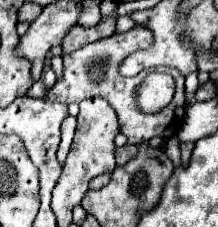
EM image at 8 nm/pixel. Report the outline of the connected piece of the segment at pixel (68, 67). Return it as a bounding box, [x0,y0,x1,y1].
[45,28,186,144]

